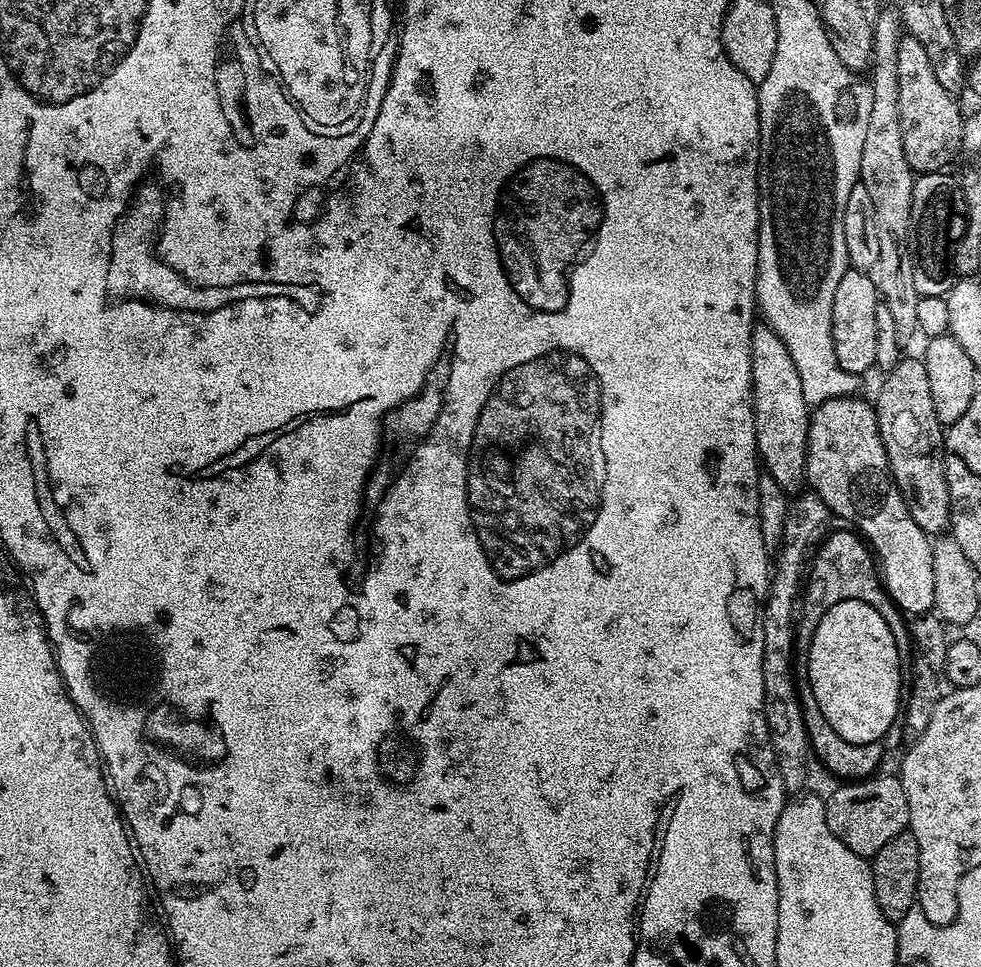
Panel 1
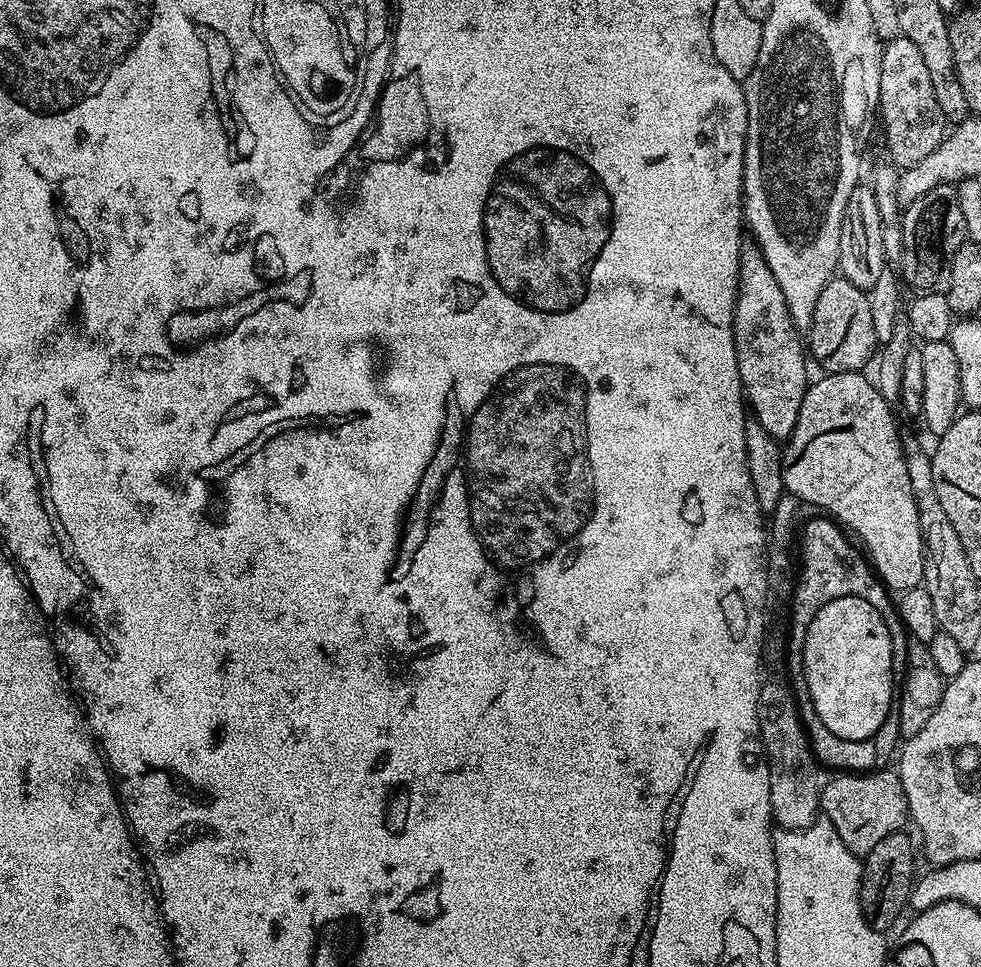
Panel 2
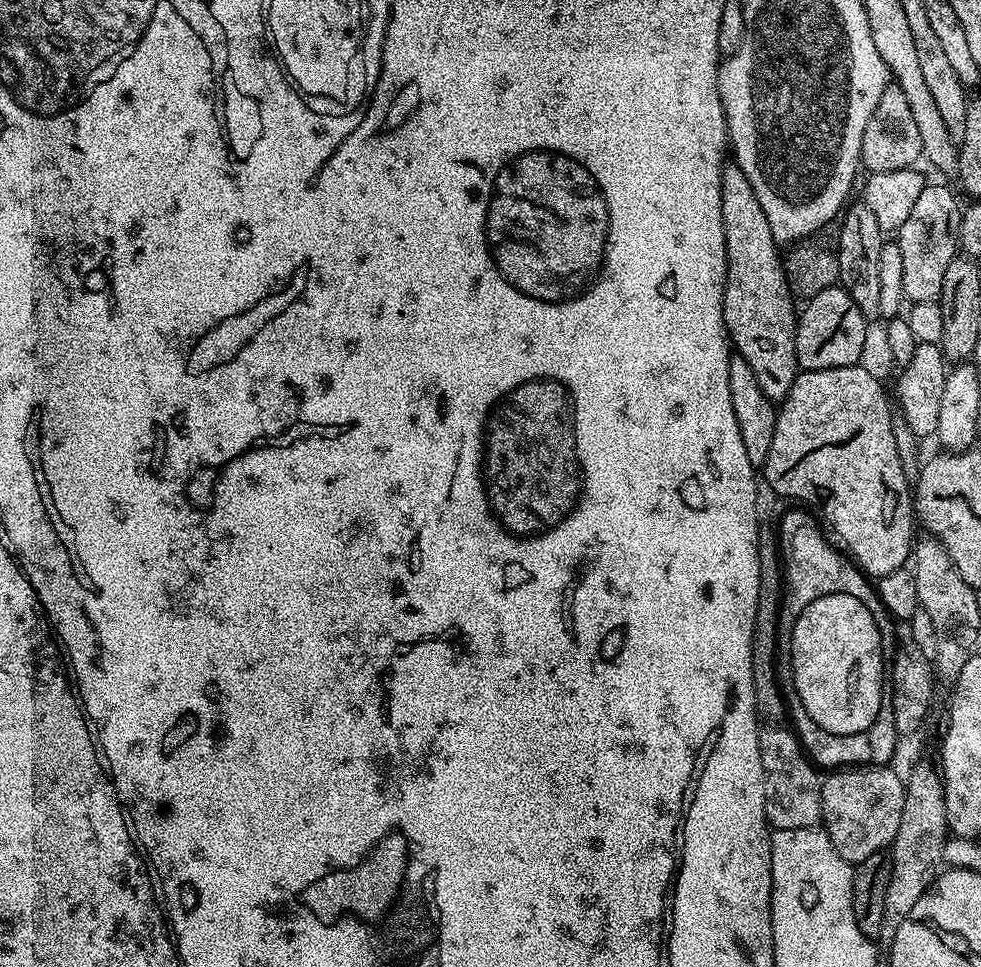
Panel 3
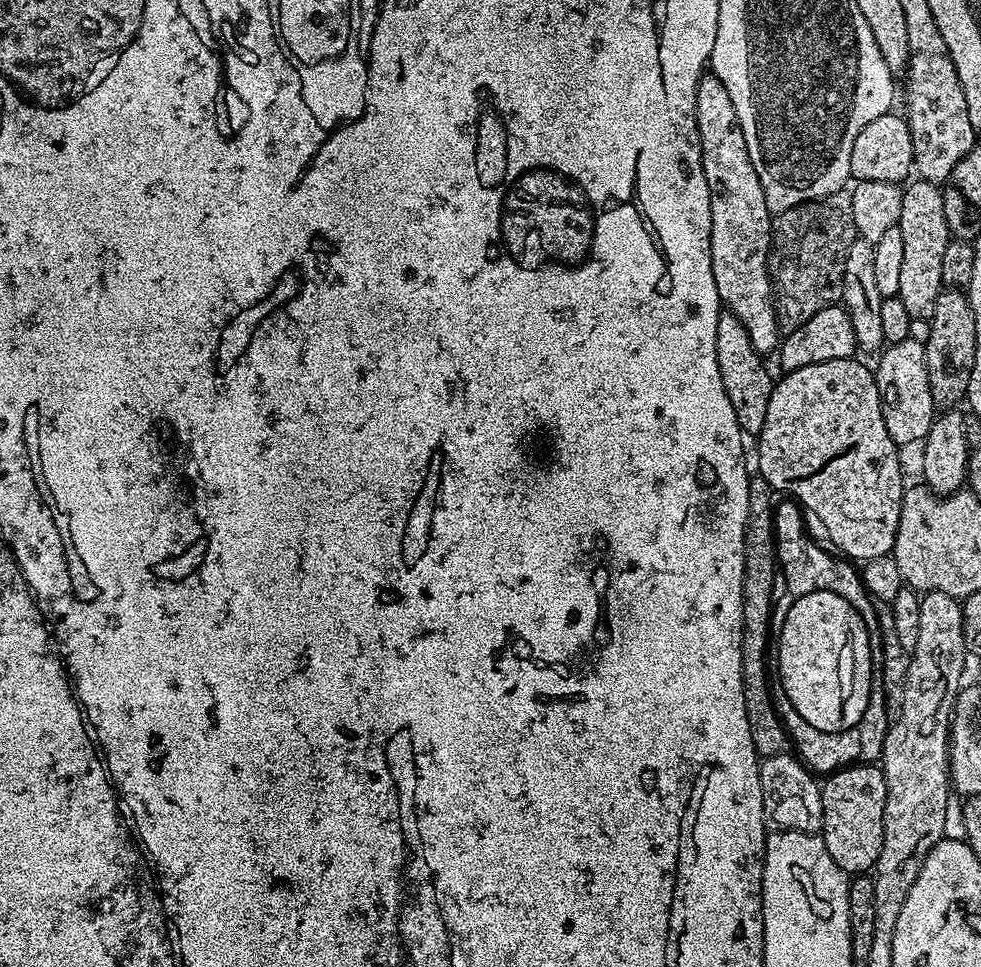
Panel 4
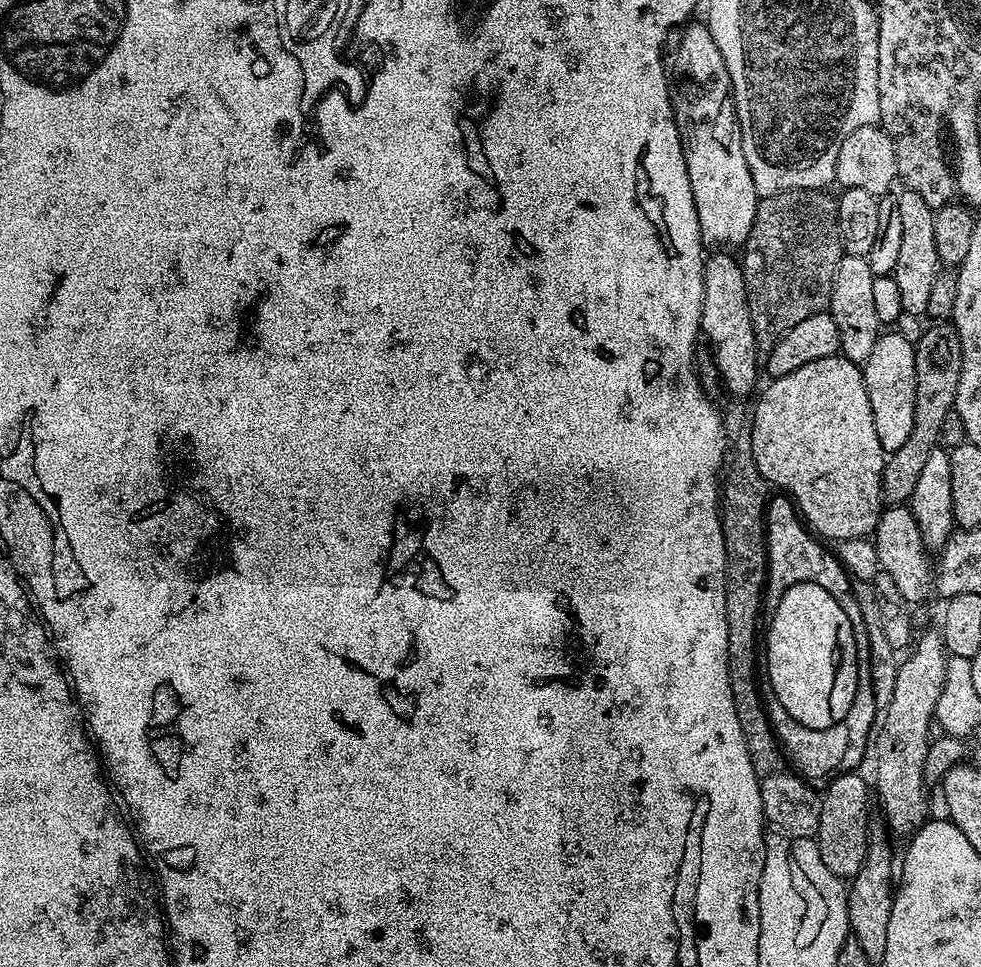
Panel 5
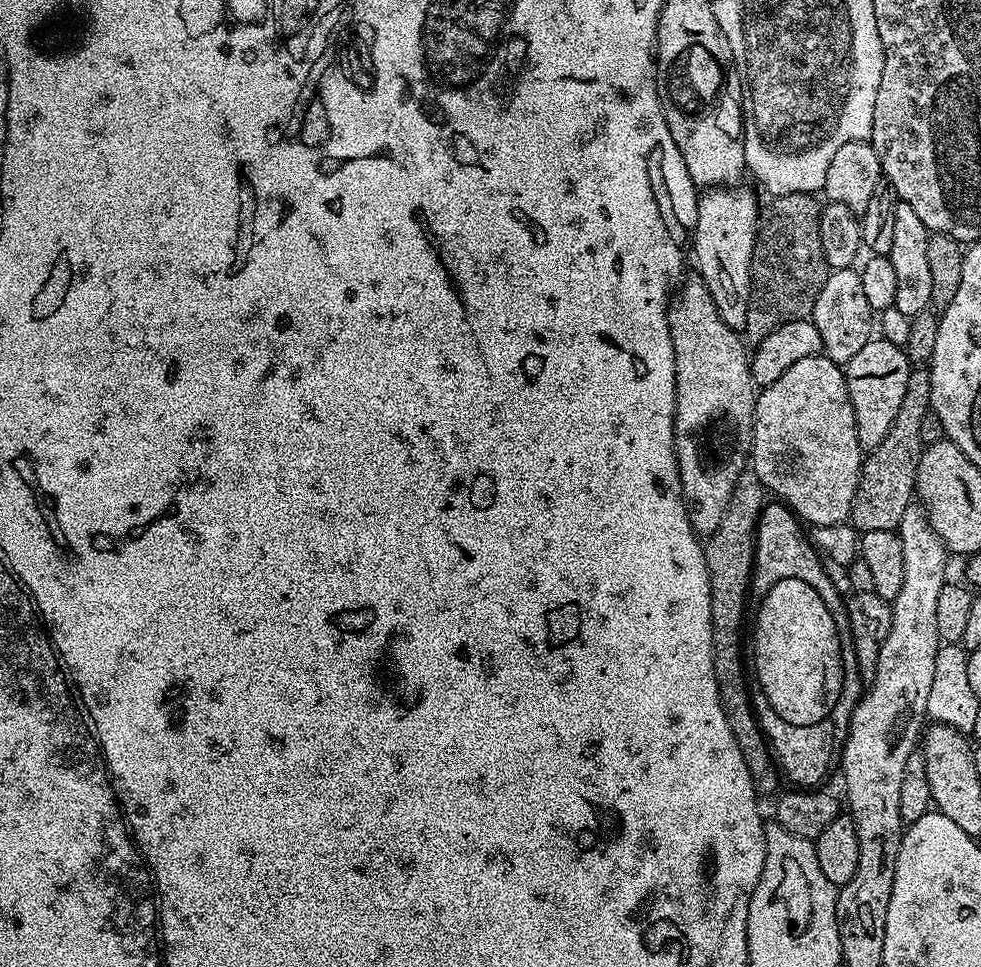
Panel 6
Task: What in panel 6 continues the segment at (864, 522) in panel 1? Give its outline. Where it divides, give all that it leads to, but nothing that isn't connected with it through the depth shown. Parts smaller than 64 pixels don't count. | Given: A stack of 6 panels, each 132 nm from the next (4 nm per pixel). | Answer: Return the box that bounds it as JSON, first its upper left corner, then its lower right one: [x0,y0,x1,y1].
[751,355,866,528]

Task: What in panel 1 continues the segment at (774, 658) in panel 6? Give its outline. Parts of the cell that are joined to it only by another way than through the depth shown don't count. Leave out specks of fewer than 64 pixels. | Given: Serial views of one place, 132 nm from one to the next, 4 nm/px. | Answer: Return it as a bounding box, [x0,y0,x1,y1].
[808,600,902,742]

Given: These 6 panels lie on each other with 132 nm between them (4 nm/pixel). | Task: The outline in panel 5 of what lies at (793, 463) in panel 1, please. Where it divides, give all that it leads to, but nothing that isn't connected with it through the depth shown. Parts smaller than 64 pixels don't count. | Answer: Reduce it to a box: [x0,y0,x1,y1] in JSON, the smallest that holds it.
[672,23,758,246]

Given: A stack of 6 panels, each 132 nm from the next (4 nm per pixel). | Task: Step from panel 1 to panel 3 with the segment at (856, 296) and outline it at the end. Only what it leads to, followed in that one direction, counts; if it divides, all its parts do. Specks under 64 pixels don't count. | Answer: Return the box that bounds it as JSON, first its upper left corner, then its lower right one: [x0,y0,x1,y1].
[796,286,869,371]

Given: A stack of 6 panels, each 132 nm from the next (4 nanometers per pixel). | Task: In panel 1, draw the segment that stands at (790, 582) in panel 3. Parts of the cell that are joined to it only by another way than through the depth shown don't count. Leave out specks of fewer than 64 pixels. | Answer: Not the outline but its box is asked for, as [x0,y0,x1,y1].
[794,531,910,780]

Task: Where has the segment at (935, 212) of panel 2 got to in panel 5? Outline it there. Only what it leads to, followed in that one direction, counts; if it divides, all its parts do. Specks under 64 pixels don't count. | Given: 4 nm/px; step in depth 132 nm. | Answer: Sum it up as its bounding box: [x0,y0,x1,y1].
[894,190,942,317]

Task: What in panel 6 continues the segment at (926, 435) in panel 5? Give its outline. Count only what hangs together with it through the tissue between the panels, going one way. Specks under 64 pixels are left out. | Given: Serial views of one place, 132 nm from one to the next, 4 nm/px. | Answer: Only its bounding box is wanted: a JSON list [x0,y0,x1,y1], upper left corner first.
[850,367,932,533]

